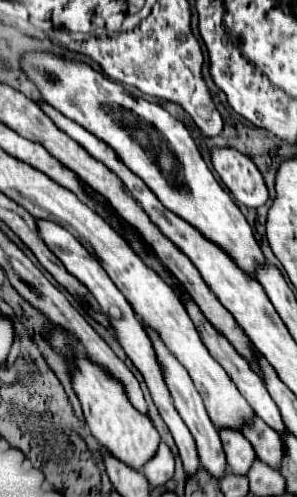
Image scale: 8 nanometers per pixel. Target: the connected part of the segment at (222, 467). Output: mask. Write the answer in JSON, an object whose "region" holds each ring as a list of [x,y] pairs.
{"region":[[[143,325],[151,343],[153,343],[153,349],[155,349],[155,355],[157,355],[157,361],[161,365],[161,373],[163,373],[163,379],[167,383],[167,389],[171,393],[171,399],[173,399],[173,405],[177,409],[177,413],[181,415],[181,419],[185,421],[185,425],[189,427],[195,443],[197,443],[197,451],[199,451],[199,459],[201,459],[201,467],[213,475],[215,479],[223,479],[229,465],[227,465],[227,459],[225,459],[225,451],[223,451],[223,445],[221,445],[221,437],[219,437],[219,431],[213,427],[211,419],[207,417],[207,411],[205,411],[205,405],[187,373],[187,369],[183,369],[183,365],[177,361],[177,357],[167,349],[167,345],[163,345],[163,339],[153,331],[153,329],[147,329],[147,325]]]}

